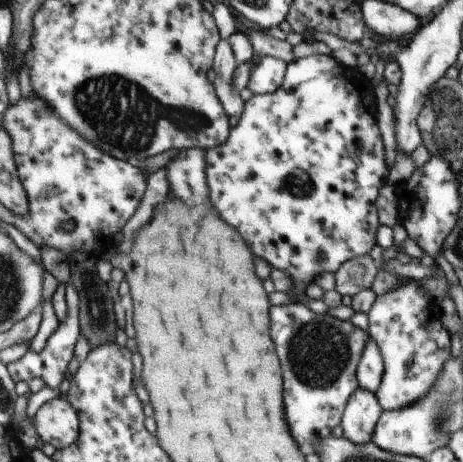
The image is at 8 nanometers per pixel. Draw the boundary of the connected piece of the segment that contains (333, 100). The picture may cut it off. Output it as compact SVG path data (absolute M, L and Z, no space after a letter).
M314 53L307 57L295 58L286 66L281 86L273 93L253 94L244 101L238 123L231 128L225 142L218 147L205 150L206 184L210 184L210 200L214 200L214 208L218 208L218 212L222 212L222 220L226 220L226 224L234 224L234 228L238 228L238 232L242 232L242 236L246 236L246 240L250 240L250 248L254 248L254 256L262 258L264 262L268 262L270 267L282 270L292 278L294 288L289 291L297 295L304 294L306 285L313 282L315 275L320 275L322 272L334 274L342 264L350 259L368 254L366 250L370 252L372 246L377 244L375 240L379 222L375 200L380 186L385 182L389 168L385 163L385 154L382 154L382 140L380 140L380 132L376 128L376 120L372 114L368 114L364 110L364 106L360 106L360 104L364 104L362 94L366 94L370 82L366 82L364 78L362 82L356 82L356 78L352 78L352 74L356 74L356 72L350 70L350 67L338 66L330 58L330 54Z

